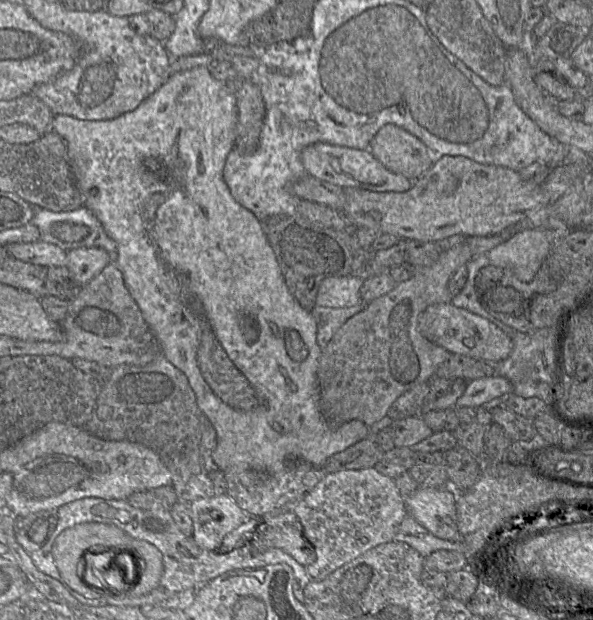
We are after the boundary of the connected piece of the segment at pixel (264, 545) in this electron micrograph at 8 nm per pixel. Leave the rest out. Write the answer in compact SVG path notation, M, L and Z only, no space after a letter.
M293 511L277 512L261 518L249 545L259 553L280 549L304 567L316 559L315 550L304 537L303 526Z

